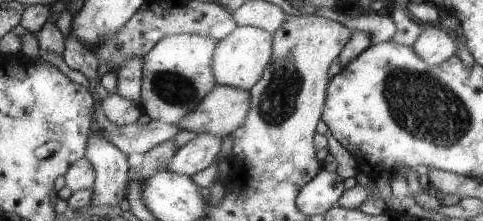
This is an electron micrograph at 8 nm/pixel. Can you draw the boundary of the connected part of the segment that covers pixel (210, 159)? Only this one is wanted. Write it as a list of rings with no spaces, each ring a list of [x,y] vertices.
[[[202,133],[181,147],[167,170],[186,176],[195,176],[197,172],[206,170],[217,162],[221,156],[222,136],[217,134]]]

